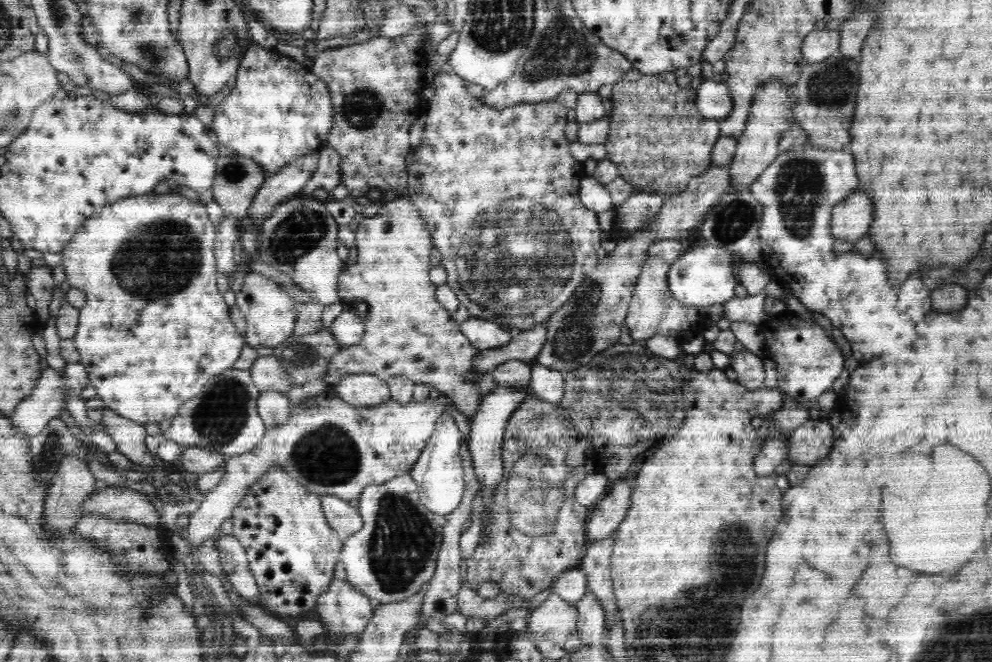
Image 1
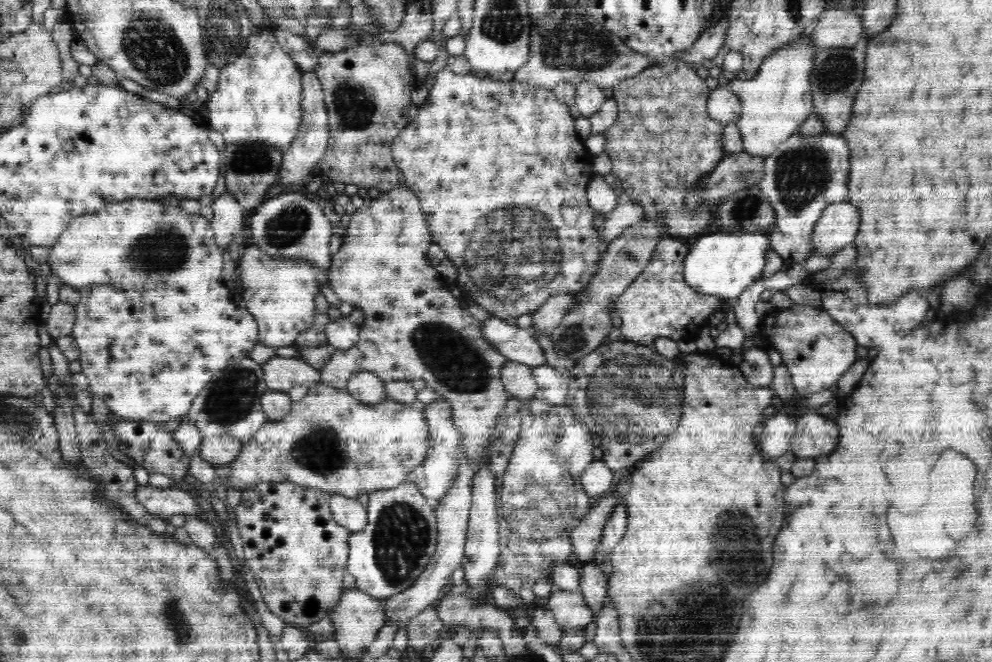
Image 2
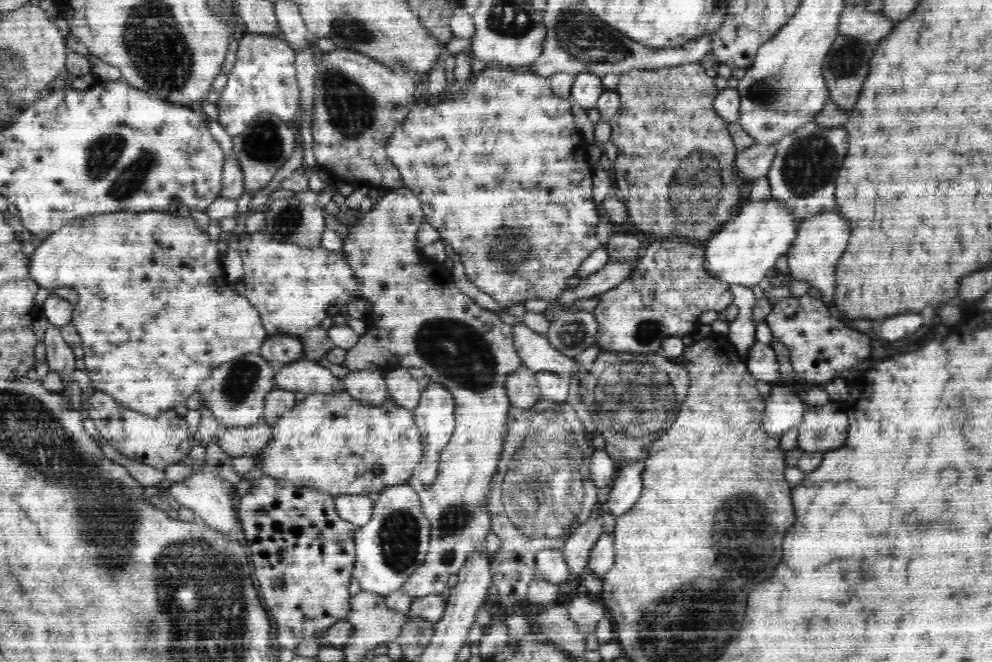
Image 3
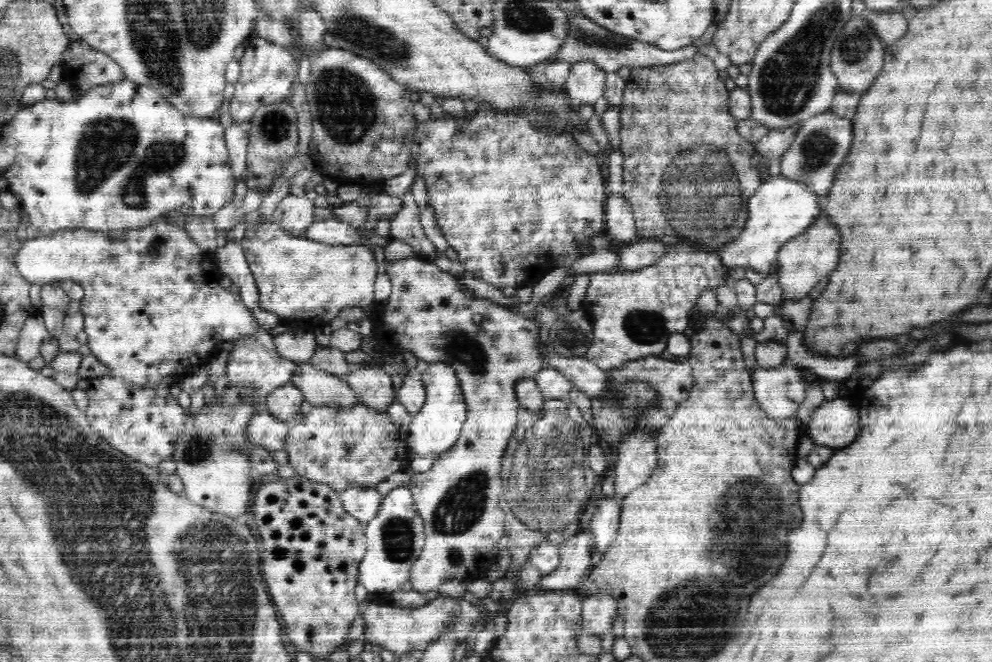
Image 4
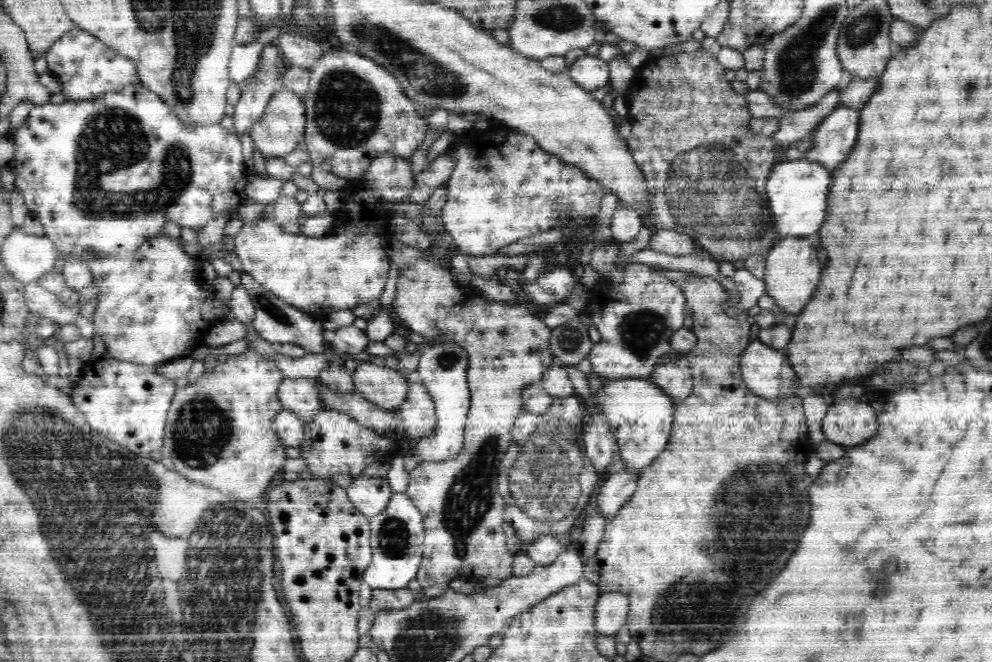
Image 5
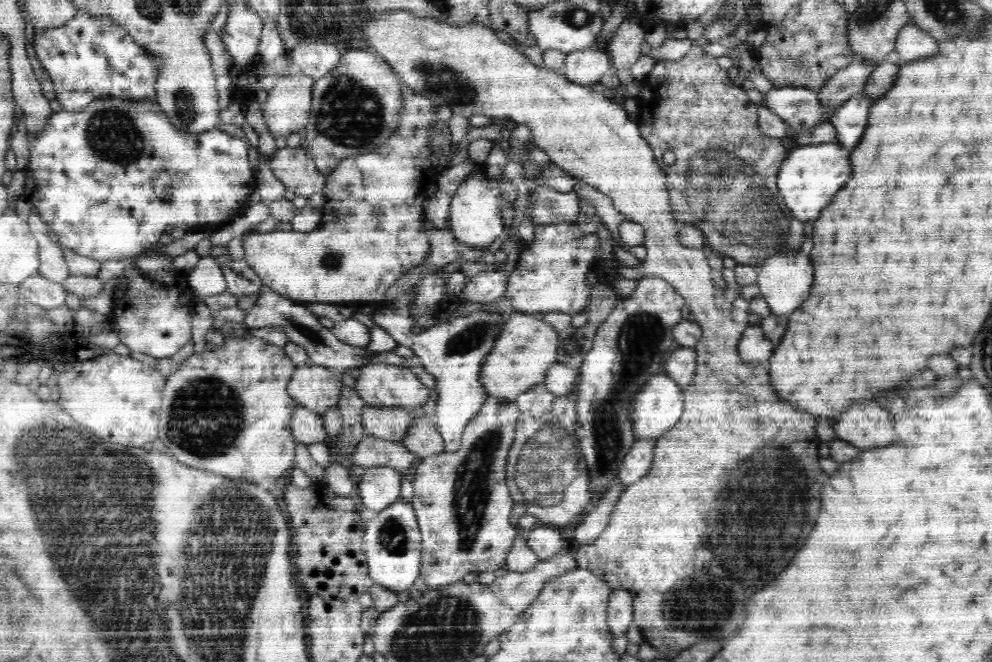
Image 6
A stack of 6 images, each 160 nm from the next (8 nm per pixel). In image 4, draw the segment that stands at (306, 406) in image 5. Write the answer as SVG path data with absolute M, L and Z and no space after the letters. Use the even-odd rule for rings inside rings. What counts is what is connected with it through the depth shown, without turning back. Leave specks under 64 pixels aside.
M288 382L266 396L266 408L269 408L272 416L291 421L300 413L300 405L304 399L303 392Z

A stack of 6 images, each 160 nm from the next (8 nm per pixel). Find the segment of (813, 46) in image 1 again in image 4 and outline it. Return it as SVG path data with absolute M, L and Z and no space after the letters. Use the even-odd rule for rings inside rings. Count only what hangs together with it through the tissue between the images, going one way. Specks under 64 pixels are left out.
M867 10L865 14L876 35L887 46L906 34L909 17L904 12Z

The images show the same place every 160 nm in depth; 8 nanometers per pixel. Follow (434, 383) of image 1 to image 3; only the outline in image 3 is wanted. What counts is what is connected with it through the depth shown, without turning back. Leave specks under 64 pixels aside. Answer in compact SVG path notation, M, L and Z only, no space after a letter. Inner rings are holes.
M404 186L401 189L387 190L384 198L369 212L348 218L350 229L342 245L346 259L357 270L357 276L365 282L362 297L370 304L370 311L363 318L365 332L359 336L356 346L346 351L341 365L347 368L349 373L372 370L381 374L398 367L408 369L416 366L422 368L431 380L445 385L456 401L456 427L439 456L435 480L429 485L424 485L424 489L418 494L422 501L422 510L430 521L431 532L424 564L419 565L401 586L404 594L408 594L411 600L422 596L440 595L442 590L449 586L450 576L456 576L470 560L470 556L486 544L485 538L492 528L492 513L488 511L487 501L490 492L488 484L501 460L511 407L505 380L524 366L524 361L514 345L514 330L508 324L502 324L492 311L488 312L476 305L454 282L438 280L436 274L434 278L426 276L422 250L415 244L424 217L422 204L416 193Z

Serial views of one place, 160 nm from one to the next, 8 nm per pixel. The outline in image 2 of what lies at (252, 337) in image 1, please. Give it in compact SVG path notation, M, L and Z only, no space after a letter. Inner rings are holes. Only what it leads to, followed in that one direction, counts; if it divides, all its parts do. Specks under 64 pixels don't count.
M260 245L250 246L250 248L242 254L240 257L240 278L242 279L243 287L242 296L249 313L257 320L258 328L260 329L260 331L258 331L258 343L274 347L294 346L296 337L314 322L314 312L316 312L316 310L314 310L314 296L318 294L318 284L328 284L328 274L324 274L324 272L326 272L326 270L321 268L316 261L306 259L306 257L274 257L274 255L266 253Z

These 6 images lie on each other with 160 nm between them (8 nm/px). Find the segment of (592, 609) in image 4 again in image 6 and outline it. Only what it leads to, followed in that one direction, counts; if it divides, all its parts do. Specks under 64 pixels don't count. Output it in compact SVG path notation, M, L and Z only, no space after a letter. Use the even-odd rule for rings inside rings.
M615 590L607 604L607 624L614 637L626 634L634 620L633 598L628 590Z

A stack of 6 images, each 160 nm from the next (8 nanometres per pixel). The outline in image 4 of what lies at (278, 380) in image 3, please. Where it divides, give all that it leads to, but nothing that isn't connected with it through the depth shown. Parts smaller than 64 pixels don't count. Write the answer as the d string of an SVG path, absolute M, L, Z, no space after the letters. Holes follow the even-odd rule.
M298 363L296 372L289 380L297 386L313 407L351 407L361 404L354 389L336 375L324 372L316 366Z

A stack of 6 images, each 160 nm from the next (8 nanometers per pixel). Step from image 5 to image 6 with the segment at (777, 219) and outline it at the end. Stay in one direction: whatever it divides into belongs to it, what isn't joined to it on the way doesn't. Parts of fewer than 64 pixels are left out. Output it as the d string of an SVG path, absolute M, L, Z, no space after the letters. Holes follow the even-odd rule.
M839 143L798 146L787 156L778 172L777 187L785 198L786 208L802 223L818 220L818 212L830 204L832 196L850 178L850 152Z

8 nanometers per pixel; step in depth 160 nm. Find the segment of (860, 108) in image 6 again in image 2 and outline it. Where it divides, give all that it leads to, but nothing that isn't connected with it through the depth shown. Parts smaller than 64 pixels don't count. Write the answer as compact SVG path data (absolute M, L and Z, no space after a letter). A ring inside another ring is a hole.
M796 132L769 158L764 159L765 174L757 185L774 207L776 220L766 231L772 239L773 250L782 257L784 264L803 264L812 257L809 256L809 241L816 222L830 204L846 200L846 172L850 172L850 154L842 135L821 133L804 137L804 134Z

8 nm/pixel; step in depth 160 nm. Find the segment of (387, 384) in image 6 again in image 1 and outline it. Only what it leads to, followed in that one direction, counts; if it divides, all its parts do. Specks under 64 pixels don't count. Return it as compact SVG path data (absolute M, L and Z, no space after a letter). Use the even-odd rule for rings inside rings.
M370 373L346 376L331 388L342 400L358 407L366 408L391 399L387 381Z

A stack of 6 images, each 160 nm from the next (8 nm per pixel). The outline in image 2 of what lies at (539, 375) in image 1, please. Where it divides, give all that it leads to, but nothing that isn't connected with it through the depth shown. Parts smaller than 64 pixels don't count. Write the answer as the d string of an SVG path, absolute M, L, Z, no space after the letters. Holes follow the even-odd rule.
M546 364L534 367L533 377L539 388L539 397L545 399L550 406L565 404L569 391L568 375Z

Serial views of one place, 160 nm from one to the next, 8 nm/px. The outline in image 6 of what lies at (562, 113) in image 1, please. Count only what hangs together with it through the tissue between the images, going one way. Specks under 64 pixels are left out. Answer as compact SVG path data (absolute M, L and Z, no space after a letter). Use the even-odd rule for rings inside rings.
M486 172L474 174L452 195L449 228L462 244L468 247L486 247L504 234L507 224L501 213L507 205L512 206L510 200L502 196L502 190L496 180L488 178Z

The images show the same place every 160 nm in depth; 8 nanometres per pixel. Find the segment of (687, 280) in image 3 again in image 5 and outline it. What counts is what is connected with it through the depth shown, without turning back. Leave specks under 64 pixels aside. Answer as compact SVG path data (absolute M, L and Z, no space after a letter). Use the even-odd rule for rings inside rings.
M632 263L624 266L624 278L620 284L614 284L610 278L599 278L592 287L583 314L592 319L594 328L600 332L601 339L590 351L592 372L596 380L608 384L616 379L647 378L656 366L662 363L665 354L671 350L671 336L684 326L684 308L686 297L676 282L666 278L662 269L644 263Z

